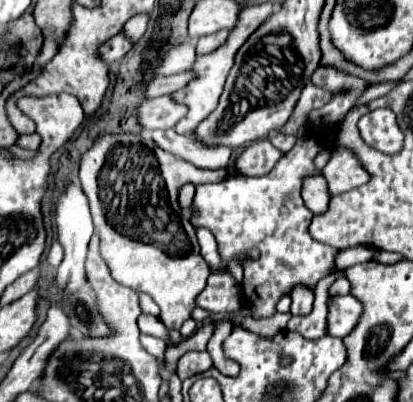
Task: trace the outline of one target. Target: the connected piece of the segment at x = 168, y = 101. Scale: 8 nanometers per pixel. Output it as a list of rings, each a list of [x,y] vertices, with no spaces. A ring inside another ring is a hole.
[[[170,96],[152,98],[136,106],[136,120],[144,130],[156,128],[174,128],[176,120],[180,120],[186,112],[186,106],[176,104]]]

